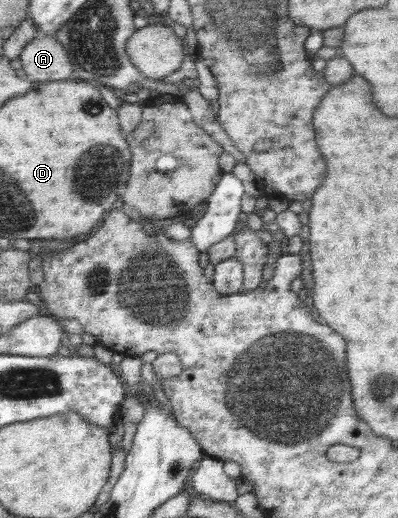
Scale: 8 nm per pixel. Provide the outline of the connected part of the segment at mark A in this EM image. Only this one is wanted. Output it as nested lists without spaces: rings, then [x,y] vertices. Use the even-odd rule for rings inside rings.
[[[37,35],[19,55],[25,77],[33,84],[68,80],[72,73],[72,59],[55,36]]]

